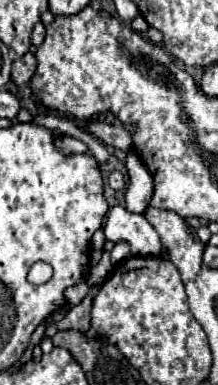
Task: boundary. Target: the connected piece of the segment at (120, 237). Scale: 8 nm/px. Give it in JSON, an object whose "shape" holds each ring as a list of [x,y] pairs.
{"shape":[[[112,207],[108,211],[104,235],[112,243],[130,243],[134,255],[158,255],[162,249],[160,237],[144,215],[128,213],[124,207]]]}

